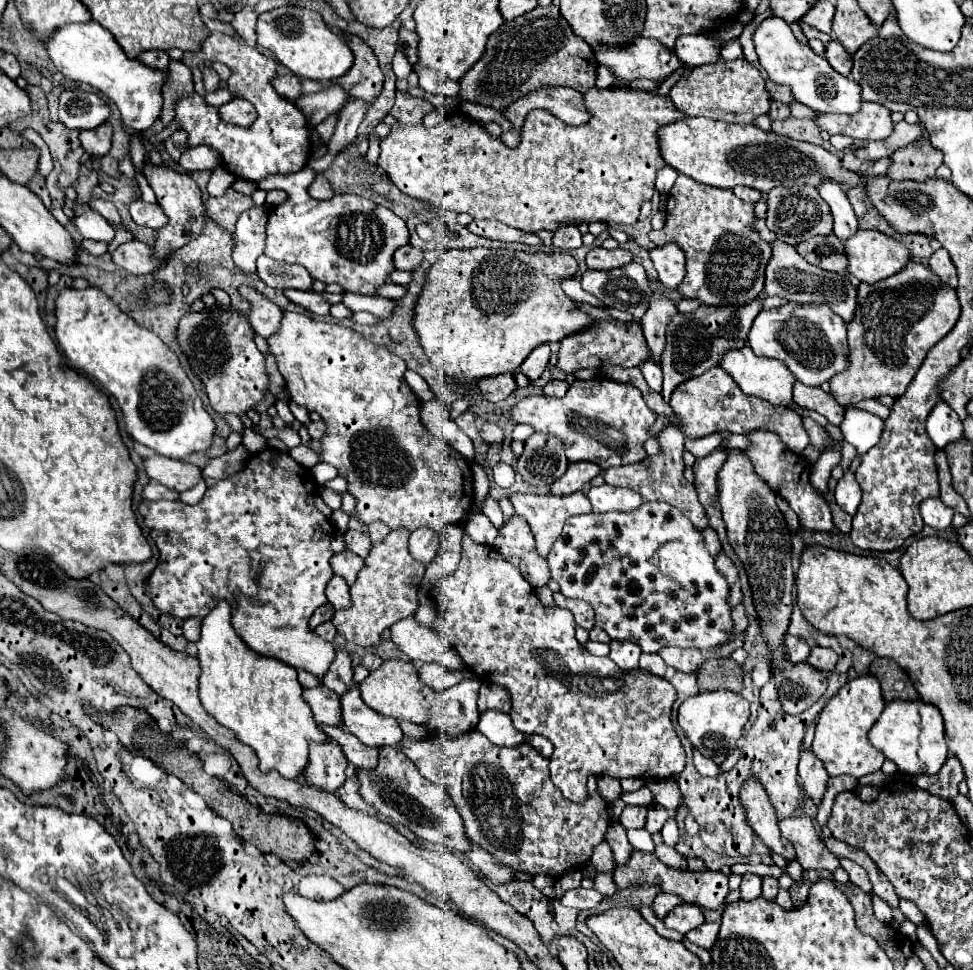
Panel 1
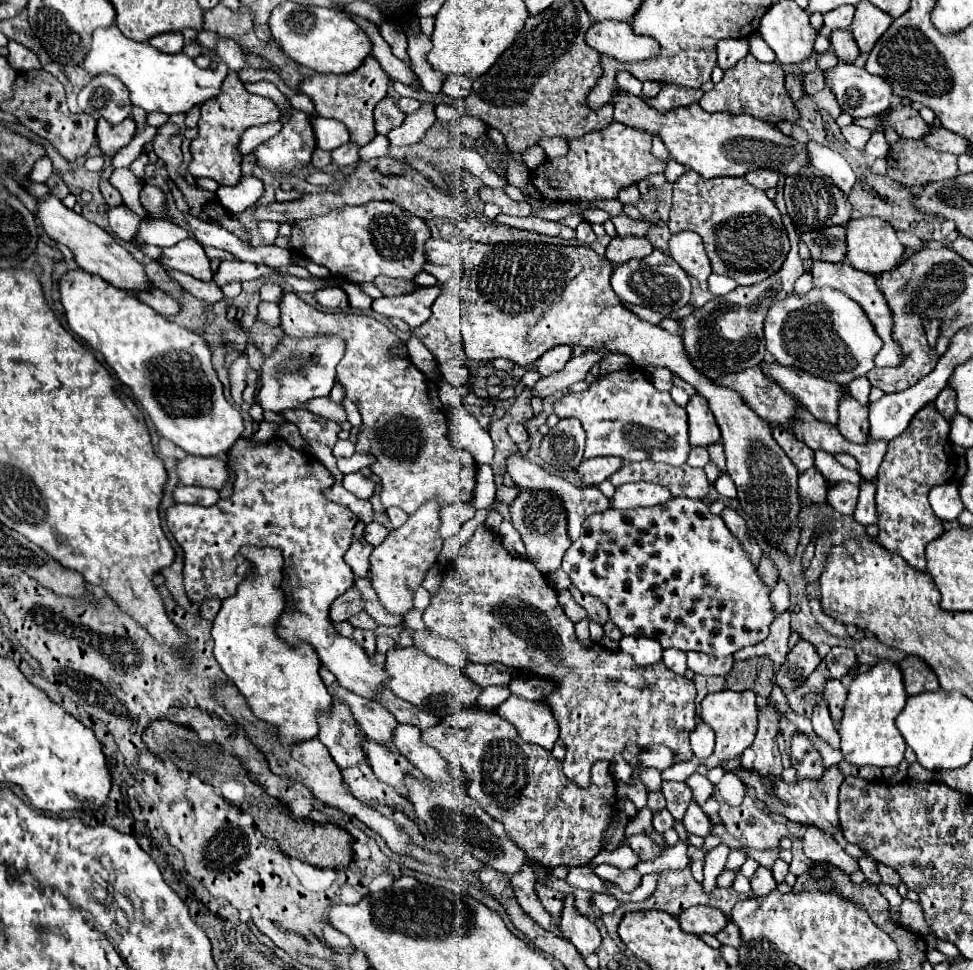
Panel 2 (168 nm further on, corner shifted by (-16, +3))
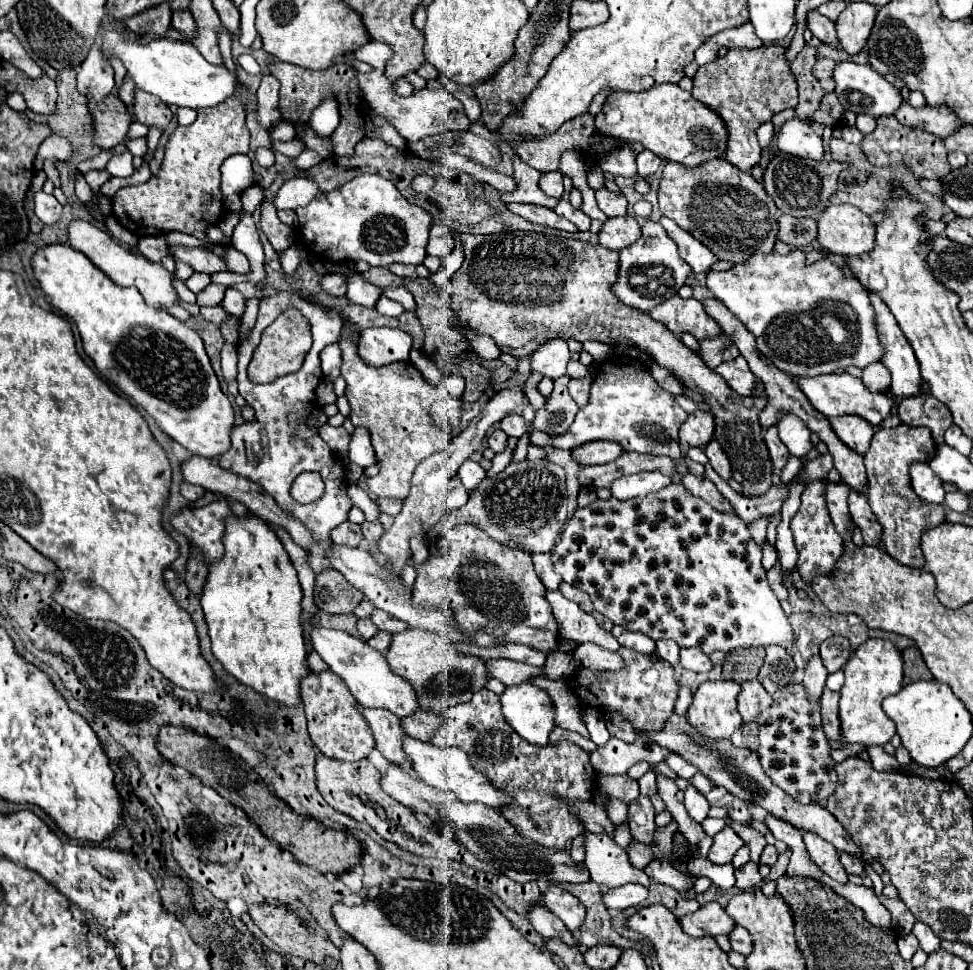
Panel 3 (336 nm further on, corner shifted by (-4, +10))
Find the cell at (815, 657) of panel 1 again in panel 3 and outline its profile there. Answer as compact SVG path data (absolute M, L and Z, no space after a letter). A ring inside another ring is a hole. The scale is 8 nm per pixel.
M832 636L832 638L824 640L824 644L820 644L822 662L830 674L838 672L848 662L850 654L852 654L850 642L844 636Z

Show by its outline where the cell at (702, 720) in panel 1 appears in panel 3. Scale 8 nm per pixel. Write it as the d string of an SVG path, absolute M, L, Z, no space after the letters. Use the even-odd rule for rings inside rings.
M732 680L700 684L688 708L688 718L694 728L714 740L730 738L742 726L742 716L736 710L738 692L740 684Z

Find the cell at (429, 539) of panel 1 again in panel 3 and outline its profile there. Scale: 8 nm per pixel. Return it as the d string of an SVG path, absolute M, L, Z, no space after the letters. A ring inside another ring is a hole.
M452 478L448 486L450 486L450 488L444 490L444 504L446 504L448 508L458 508L458 506L462 506L462 504L468 500L468 490L464 488L464 484L462 484L458 478Z

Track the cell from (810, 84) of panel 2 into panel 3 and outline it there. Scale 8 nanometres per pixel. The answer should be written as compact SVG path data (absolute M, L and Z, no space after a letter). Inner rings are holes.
M820 58L818 62L816 62L816 68L814 68L814 72L816 72L816 78L818 80L824 80L824 78L832 78L832 70L836 68L836 60L832 60L832 58Z

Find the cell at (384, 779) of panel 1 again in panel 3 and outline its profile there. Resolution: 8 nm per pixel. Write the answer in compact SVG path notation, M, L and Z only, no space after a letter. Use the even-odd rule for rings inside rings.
M452 802L450 806L440 808L440 816L444 816L448 822L454 822L456 826L456 842L460 842L466 850L476 854L480 860L494 866L500 874L516 880L516 882L530 882L546 876L550 882L588 882L590 872L584 866L584 862L576 864L570 858L570 852L546 848L536 844L534 840L528 840L516 832L516 828L498 812L492 812L492 808L484 808L484 804L464 804L464 802Z

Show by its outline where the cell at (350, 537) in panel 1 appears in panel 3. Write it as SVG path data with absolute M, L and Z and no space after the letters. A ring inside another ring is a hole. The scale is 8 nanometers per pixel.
M364 522L362 524L362 532L364 532L366 542L370 542L374 546L380 540L380 536L384 534L384 528L382 528L380 522Z

